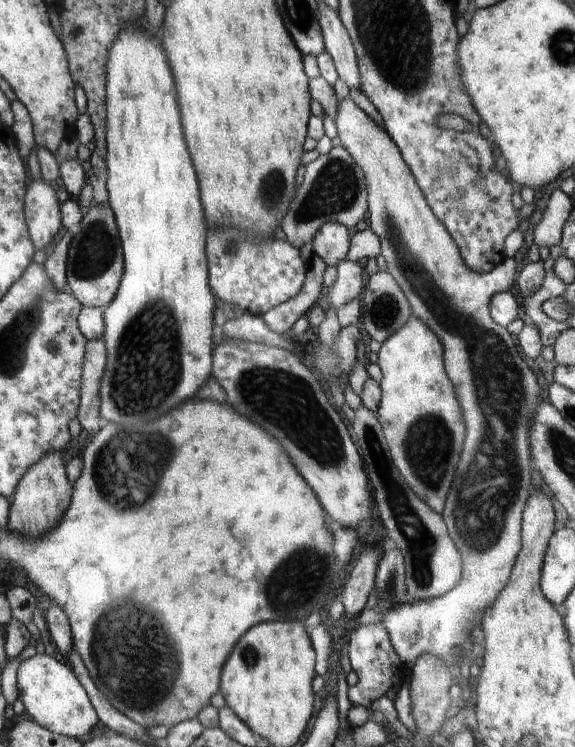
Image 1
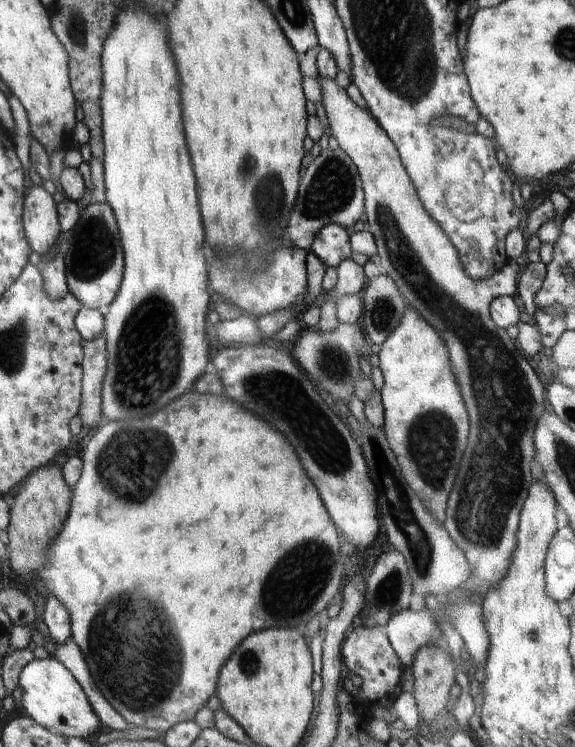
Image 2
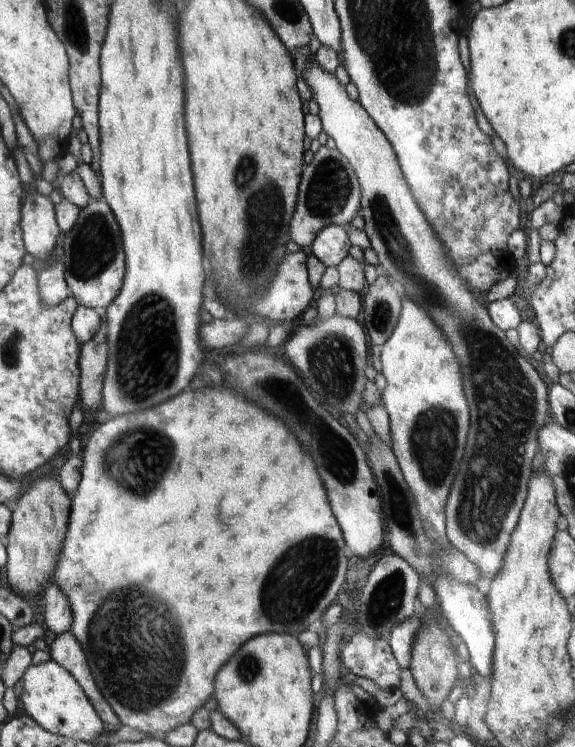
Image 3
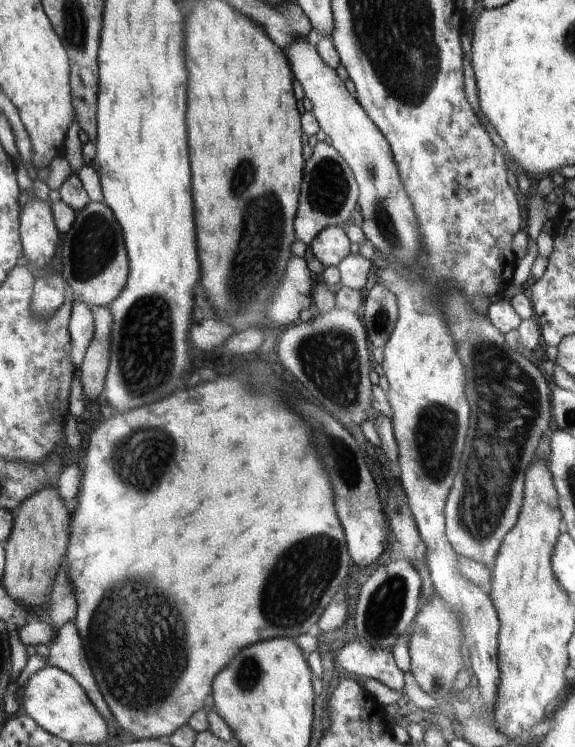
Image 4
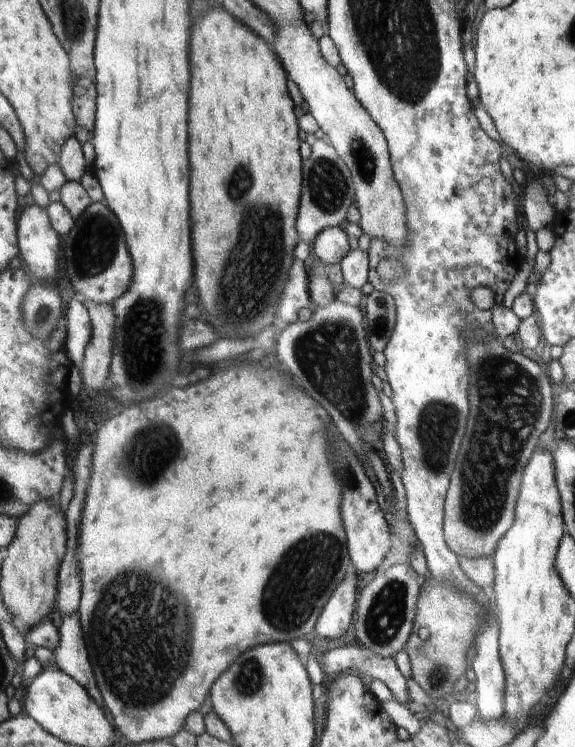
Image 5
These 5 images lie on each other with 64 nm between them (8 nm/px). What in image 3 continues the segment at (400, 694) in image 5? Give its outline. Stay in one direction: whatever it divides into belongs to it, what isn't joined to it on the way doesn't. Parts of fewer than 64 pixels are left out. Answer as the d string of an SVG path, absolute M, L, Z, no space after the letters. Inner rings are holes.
M356 633L340 651L342 666L358 678L369 678L380 688L396 690L400 686L400 665L384 639L372 639Z

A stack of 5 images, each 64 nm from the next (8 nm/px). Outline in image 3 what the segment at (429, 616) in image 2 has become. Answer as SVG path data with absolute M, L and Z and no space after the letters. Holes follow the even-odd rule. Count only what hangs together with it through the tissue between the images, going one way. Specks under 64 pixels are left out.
M414 615L391 630L389 643L400 668L411 666L413 642L421 629L421 622L422 620Z

